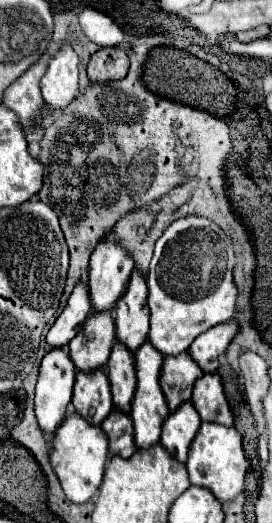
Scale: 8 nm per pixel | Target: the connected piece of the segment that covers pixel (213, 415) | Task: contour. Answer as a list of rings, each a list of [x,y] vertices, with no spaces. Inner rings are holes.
[[[203,374],[193,388],[193,404],[201,416],[201,420],[213,420],[225,426],[233,426],[233,414],[227,404],[221,376]]]

